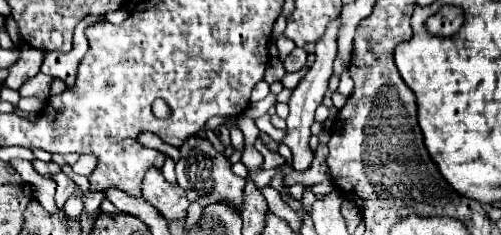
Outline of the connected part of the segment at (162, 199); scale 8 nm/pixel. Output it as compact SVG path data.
M151 167L143 179L143 197L157 207L157 211L167 219L183 219L187 215L189 199L179 185L169 183L159 167Z

